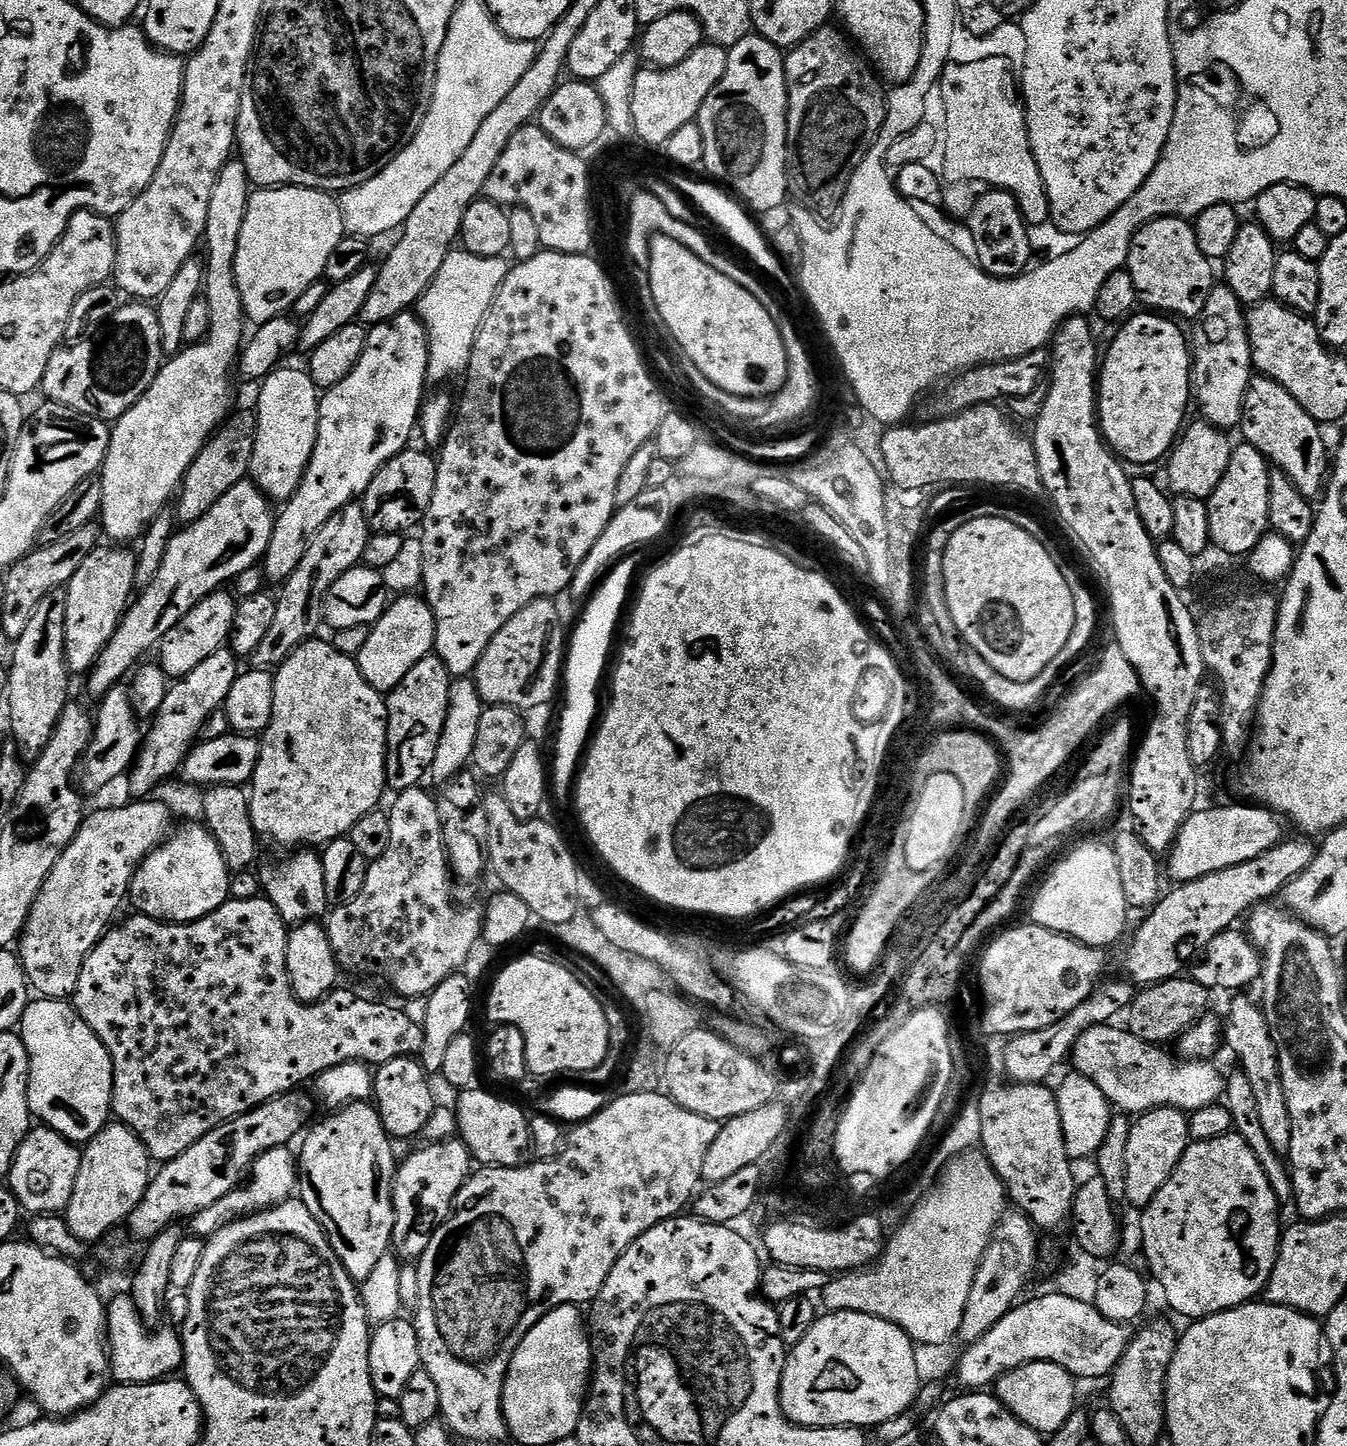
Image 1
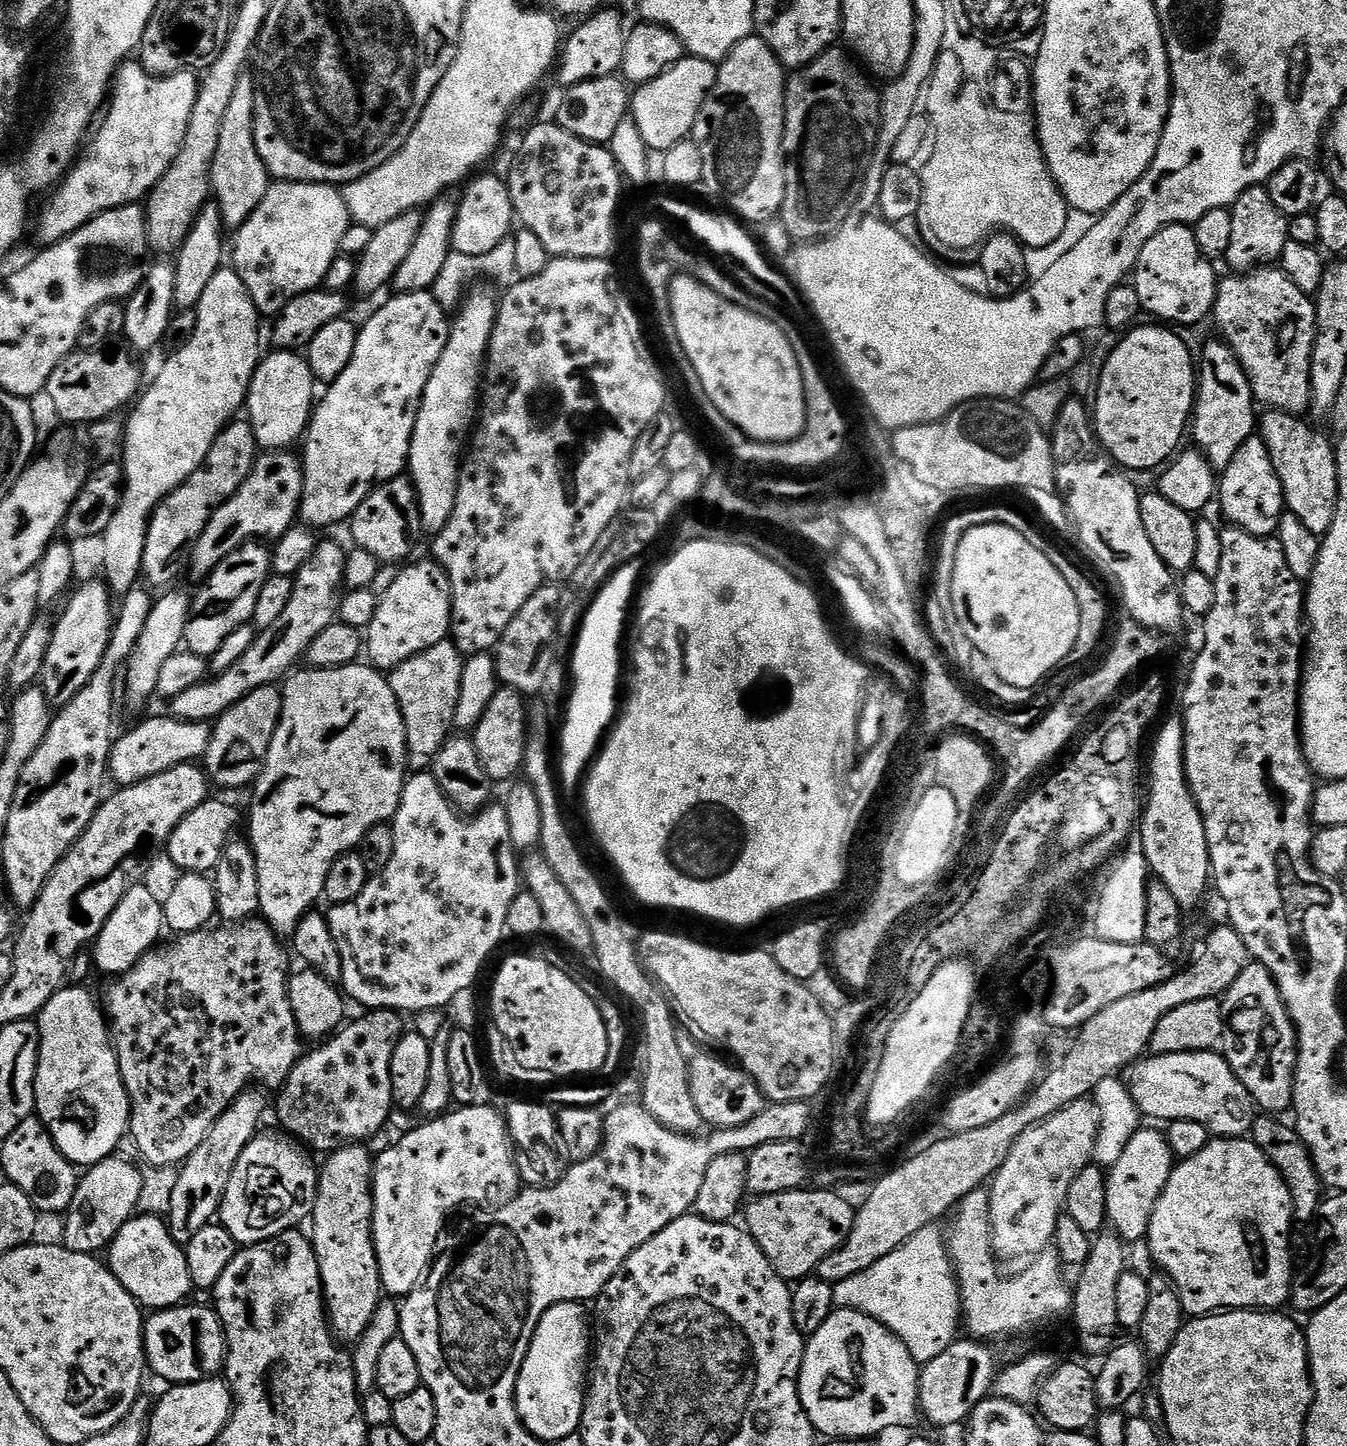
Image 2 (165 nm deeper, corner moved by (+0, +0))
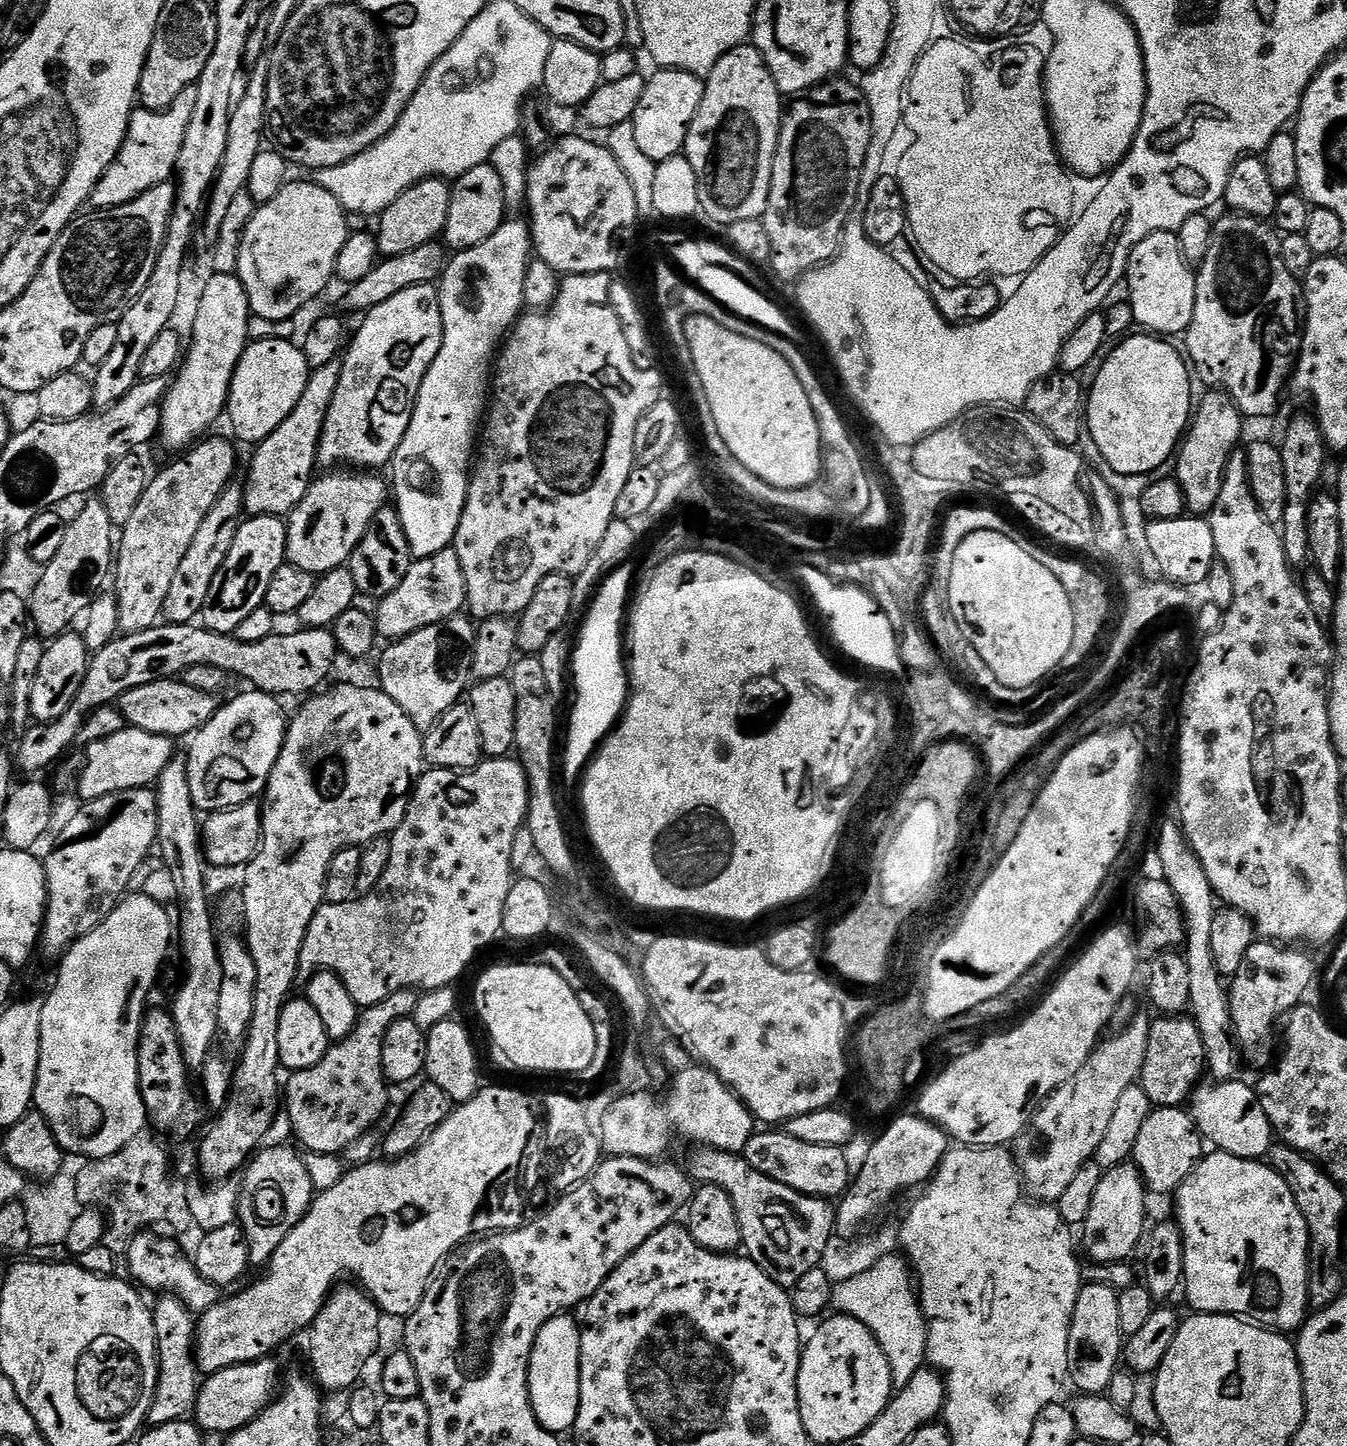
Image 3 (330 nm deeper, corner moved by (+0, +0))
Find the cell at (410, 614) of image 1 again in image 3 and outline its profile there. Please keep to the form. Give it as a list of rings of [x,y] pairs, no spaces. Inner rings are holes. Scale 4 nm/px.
[[[455,547],[442,550],[430,558],[413,559],[410,570],[398,590],[379,601],[374,615],[377,633],[385,636],[385,641],[401,640],[404,636],[432,626],[451,616],[461,615],[468,603],[466,578],[462,578],[462,562],[458,562]]]

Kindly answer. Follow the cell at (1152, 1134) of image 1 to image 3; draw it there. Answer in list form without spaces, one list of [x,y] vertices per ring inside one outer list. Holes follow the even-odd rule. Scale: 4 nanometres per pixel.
[[[1129,1162],[1107,1169],[1102,1182],[1098,1182],[1090,1214],[1086,1214],[1086,1222],[1082,1225],[1083,1255],[1094,1264],[1108,1265],[1127,1261],[1146,1229],[1144,1215],[1148,1212],[1148,1200],[1150,1196],[1145,1189],[1144,1179],[1140,1177],[1135,1164]]]

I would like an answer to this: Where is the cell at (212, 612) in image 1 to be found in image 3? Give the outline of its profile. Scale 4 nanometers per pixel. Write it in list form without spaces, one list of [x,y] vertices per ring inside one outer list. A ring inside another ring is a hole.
[[[248,516],[245,519],[234,538],[234,546],[230,546],[230,554],[226,554],[226,562],[222,562],[222,570],[218,570],[214,582],[210,582],[206,606],[202,606],[199,614],[204,627],[232,634],[251,611],[261,608],[270,587],[270,578],[274,578],[274,570],[286,562],[287,537],[288,525],[281,517]]]

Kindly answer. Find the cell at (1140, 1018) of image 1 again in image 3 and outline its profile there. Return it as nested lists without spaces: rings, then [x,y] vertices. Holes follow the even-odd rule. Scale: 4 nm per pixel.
[[[1164,1014],[1152,1020],[1150,1042],[1146,1042],[1146,1062],[1138,1081],[1146,1090],[1153,1106],[1178,1108],[1192,1099],[1206,1072],[1202,1034],[1198,1034],[1196,1021],[1184,1014]]]

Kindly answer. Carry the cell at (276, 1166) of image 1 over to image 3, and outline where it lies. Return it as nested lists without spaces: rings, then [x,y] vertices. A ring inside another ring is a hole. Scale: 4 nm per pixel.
[[[289,1145],[263,1147],[257,1151],[245,1167],[240,1183],[237,1221],[246,1234],[250,1250],[249,1263],[253,1267],[258,1265],[261,1267],[267,1265],[273,1256],[273,1251],[281,1245],[282,1239],[286,1238],[286,1234],[308,1213],[316,1197],[316,1189],[303,1155],[298,1154]],[[258,1190],[278,1190],[281,1194],[282,1209],[277,1217],[264,1216],[263,1210],[254,1209],[254,1198],[257,1197]]]

